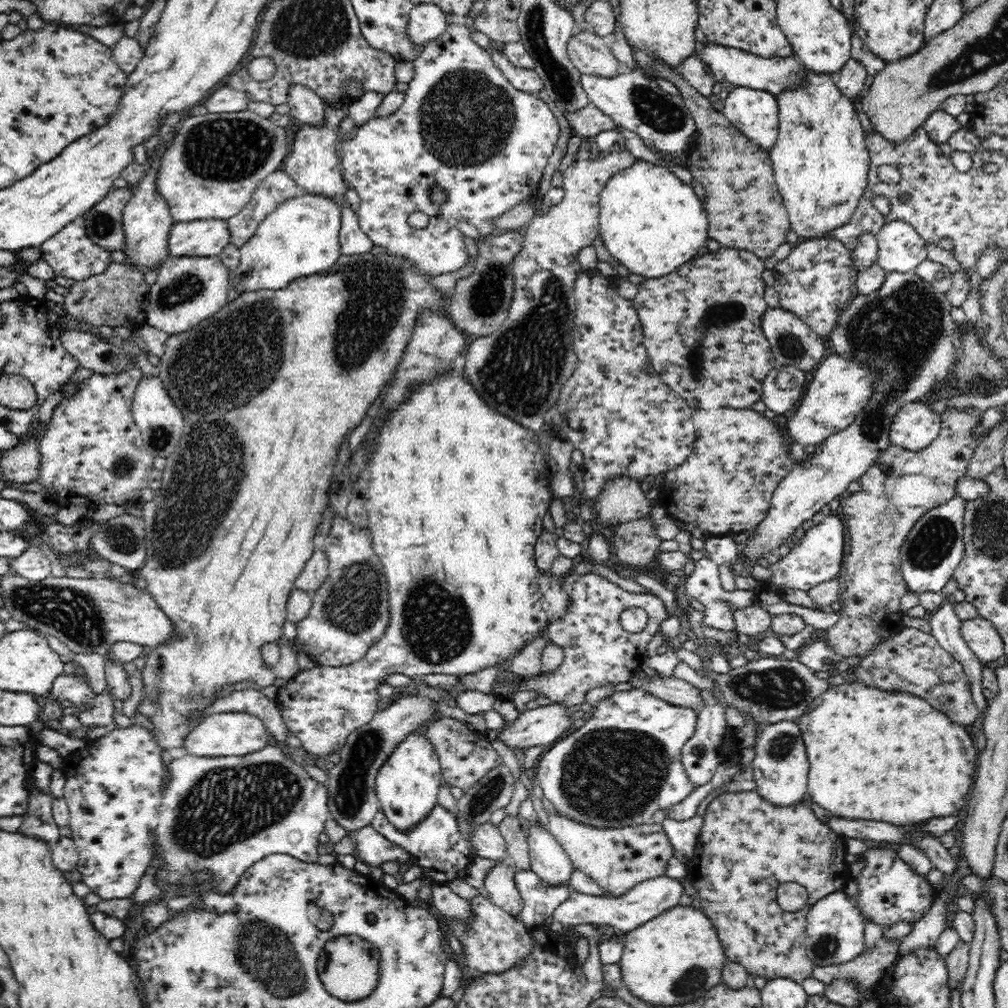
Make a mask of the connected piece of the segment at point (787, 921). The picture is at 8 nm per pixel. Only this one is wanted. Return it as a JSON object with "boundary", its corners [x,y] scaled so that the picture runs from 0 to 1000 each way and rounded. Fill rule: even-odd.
{"boundary":[[[750,785],[712,786],[701,796],[695,806],[698,815],[681,867],[685,877],[692,884],[695,904],[710,920],[722,952],[734,955],[750,969],[762,972],[783,970],[796,975],[805,969],[808,960],[799,943],[802,904],[813,891],[839,881],[839,876],[845,872],[839,856],[839,832],[812,813],[799,797],[770,801]],[[780,875],[791,875],[801,883],[801,895],[792,905],[780,905],[772,897],[772,880]]]}

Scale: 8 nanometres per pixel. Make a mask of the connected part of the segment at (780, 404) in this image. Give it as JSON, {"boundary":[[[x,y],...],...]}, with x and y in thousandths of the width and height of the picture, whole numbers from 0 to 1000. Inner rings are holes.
{"boundary":[[[772,362],[758,377],[755,397],[762,407],[778,411],[792,401],[798,381],[800,381],[800,368]]]}

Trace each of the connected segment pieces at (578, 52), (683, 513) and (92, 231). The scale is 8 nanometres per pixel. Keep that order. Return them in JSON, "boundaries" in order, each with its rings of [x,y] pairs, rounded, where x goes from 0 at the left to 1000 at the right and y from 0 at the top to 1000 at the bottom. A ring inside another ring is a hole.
{"boundaries":[[[[586,30],[571,31],[565,38],[563,51],[569,65],[576,73],[596,76],[613,75],[613,58]]],[[[688,405],[688,420],[690,428],[690,437],[688,442],[686,451],[681,458],[658,470],[654,476],[654,482],[657,486],[656,501],[661,505],[661,509],[671,517],[678,517],[681,519],[688,519],[694,523],[694,526],[699,526],[707,532],[725,532],[735,528],[742,528],[748,526],[751,522],[762,514],[764,508],[764,497],[772,479],[789,463],[790,458],[783,451],[782,438],[778,437],[776,429],[764,419],[755,410],[746,407],[745,405]]],[[[132,185],[126,187],[111,187],[85,212],[82,212],[87,235],[93,243],[101,247],[125,250],[125,231],[122,225],[122,208],[131,196]]]]}

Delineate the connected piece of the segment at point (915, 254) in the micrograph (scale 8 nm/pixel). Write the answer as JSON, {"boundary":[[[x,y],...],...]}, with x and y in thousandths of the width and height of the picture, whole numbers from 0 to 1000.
{"boundary":[[[892,216],[881,218],[879,222],[875,222],[870,236],[872,248],[869,260],[880,272],[886,269],[892,269],[893,271],[908,270],[909,266],[917,261],[917,258],[921,258],[919,239],[898,218],[893,218]]]}

